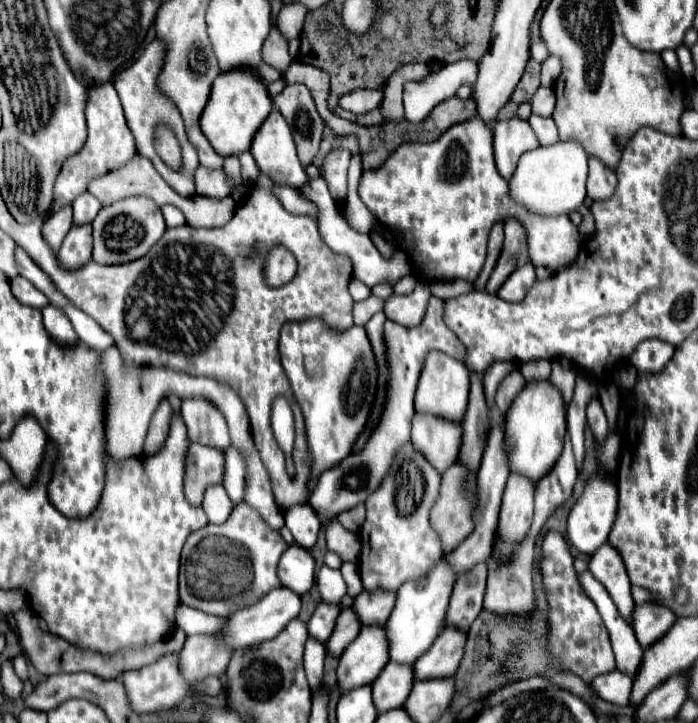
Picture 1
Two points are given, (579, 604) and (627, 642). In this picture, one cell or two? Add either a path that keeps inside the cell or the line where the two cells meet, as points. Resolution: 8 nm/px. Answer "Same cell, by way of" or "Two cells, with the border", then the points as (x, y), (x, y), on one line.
Two cells, with the border (578, 574), (578, 582), (581, 582), (582, 590), (597, 605), (605, 627), (609, 632), (616, 659), (616, 668)

